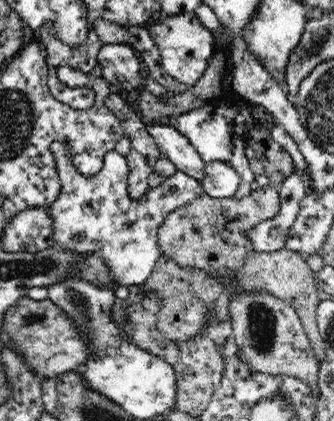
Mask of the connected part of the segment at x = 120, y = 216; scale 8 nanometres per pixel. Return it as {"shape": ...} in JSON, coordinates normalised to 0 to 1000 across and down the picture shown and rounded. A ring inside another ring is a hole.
{"shape":[[[165,335],[150,347],[183,435],[177,466],[141,499],[153,511],[153,584],[207,591],[228,603],[299,603],[329,639],[338,675],[371,682],[428,677],[488,606],[470,575],[476,537],[503,504],[614,461],[602,435],[527,404],[419,475],[398,475],[380,458],[377,371],[347,359],[326,361],[311,394],[284,418],[249,418],[213,382],[213,361],[195,340]]]}

